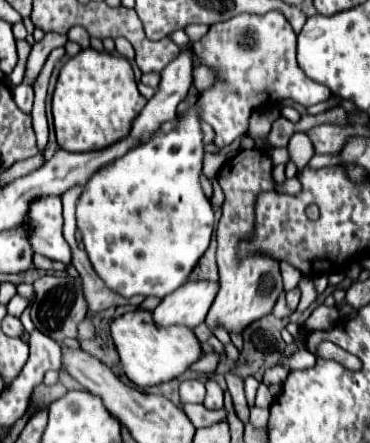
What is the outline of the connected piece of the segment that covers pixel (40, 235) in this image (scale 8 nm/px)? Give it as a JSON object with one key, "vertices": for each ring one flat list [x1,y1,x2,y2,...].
{"vertices":[[59,197,37,199,27,213,27,221,37,225,35,233,29,239,33,251,69,265,71,263,71,247,63,237,61,199]]}

